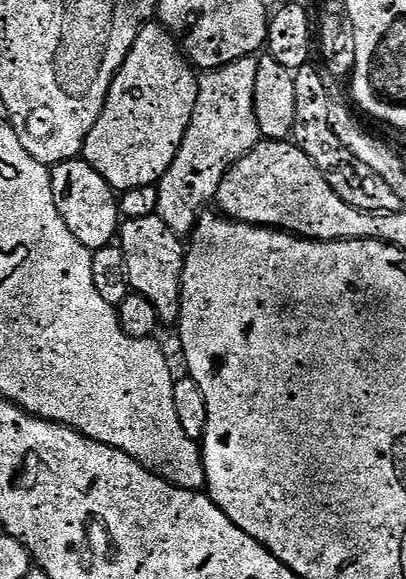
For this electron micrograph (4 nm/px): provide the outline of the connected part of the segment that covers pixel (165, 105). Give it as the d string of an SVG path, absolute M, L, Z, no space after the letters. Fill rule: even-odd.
M159 22L144 24L135 38L135 46L131 46L123 66L111 82L99 122L95 122L95 126L91 126L91 134L87 134L84 160L118 193L160 182L171 162L175 162L175 154L187 134L191 114L195 114L195 102L199 98L198 79L198 73L186 60L172 34Z

